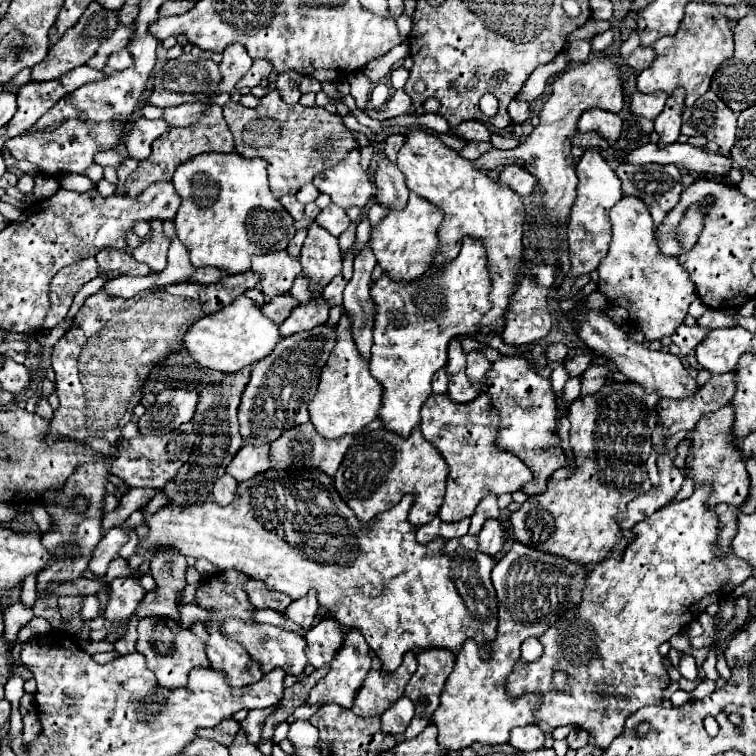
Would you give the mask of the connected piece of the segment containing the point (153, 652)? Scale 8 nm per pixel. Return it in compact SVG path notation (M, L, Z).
M143 618L137 626L139 640L137 640L137 652L141 652L147 658L147 666L153 670L161 686L167 688L179 688L187 684L187 676L195 666L209 666L209 660L205 656L205 644L189 630L177 624L169 618Z

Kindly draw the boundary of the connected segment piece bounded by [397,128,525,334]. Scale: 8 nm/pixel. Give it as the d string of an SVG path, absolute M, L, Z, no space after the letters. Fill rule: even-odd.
M415 128L405 136L405 144L399 150L397 166L405 174L407 188L429 202L445 210L445 220L441 224L441 252L427 272L435 272L437 264L451 260L461 250L465 236L481 238L487 248L489 270L493 272L493 290L491 290L491 312L483 318L481 334L491 334L503 328L503 312L509 304L509 296L515 288L515 274L521 264L521 236L523 236L523 202L517 192L493 180L485 170L479 170L471 160L463 158L457 150L449 148L439 140L431 130Z

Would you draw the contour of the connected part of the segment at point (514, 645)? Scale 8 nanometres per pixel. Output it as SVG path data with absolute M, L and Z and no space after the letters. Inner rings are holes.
M513 542L509 552L495 564L491 580L499 600L499 626L497 638L483 648L489 658L479 656L479 646L473 638L465 640L455 660L455 670L449 674L441 704L433 714L433 722L439 728L439 744L447 750L461 750L473 742L481 744L505 744L509 732L515 726L527 726L535 722L535 712L541 706L539 694L509 696L505 682L519 660L521 644L529 636L541 636L553 626L567 610L577 610L583 588L591 568L557 554Z

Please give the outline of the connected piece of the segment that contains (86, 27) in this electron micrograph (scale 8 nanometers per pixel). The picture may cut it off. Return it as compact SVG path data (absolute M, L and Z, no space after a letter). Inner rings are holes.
M91 2L87 6L87 10L83 12L83 16L79 18L79 22L75 26L71 26L69 32L65 32L57 44L51 46L47 58L33 68L33 80L43 82L43 80L61 78L69 70L83 66L99 50L99 46L111 38L111 34L115 32L117 26L119 26L119 16L117 16L115 10L107 10L99 2Z

